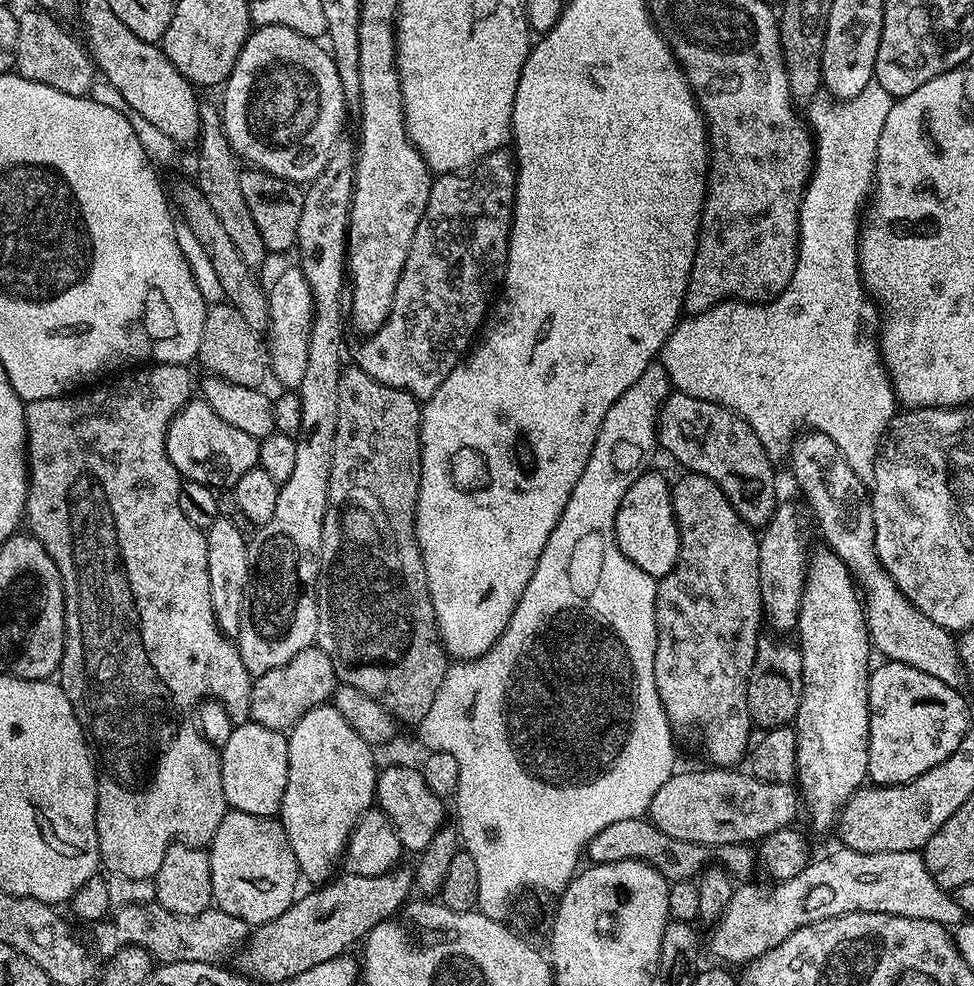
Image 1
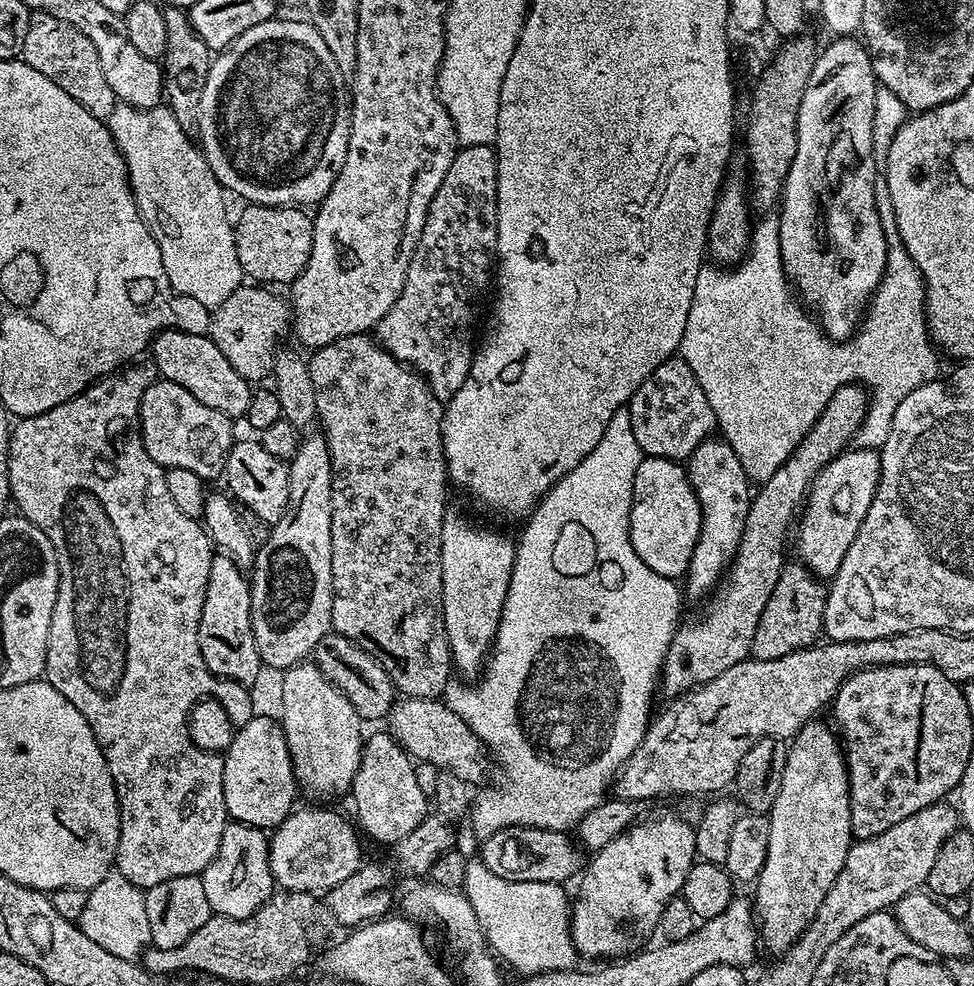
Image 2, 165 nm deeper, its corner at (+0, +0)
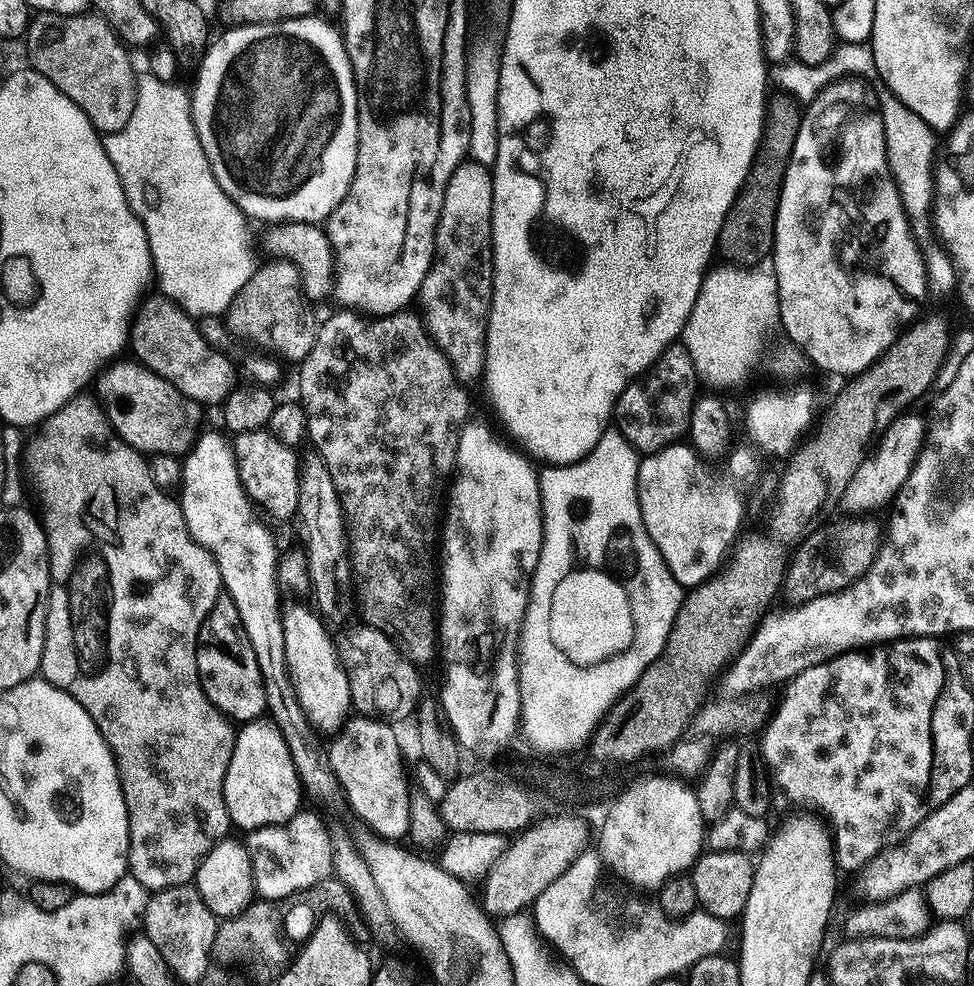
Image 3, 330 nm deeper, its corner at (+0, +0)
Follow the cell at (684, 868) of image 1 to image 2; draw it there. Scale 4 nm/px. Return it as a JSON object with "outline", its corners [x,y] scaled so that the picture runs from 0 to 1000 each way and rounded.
{"outline":[[[539,836],[524,838],[511,842],[507,846],[498,849],[491,865],[493,875],[499,878],[505,886],[511,886],[511,890],[520,890],[524,895],[561,895],[562,897],[582,898],[582,892],[590,894],[599,885],[602,879],[602,868],[597,857],[590,851],[586,852],[583,844],[570,844],[564,840],[545,840]]]}

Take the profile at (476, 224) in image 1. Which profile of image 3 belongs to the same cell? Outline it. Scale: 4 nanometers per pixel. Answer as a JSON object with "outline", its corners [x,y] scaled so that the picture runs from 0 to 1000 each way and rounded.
{"outline":[[[480,160],[462,178],[458,197],[454,201],[454,217],[448,230],[448,256],[444,269],[433,286],[429,306],[435,310],[433,323],[444,345],[456,356],[472,388],[485,391],[497,379],[499,349],[501,343],[501,319],[505,313],[505,206],[507,189],[505,176],[500,169]]]}

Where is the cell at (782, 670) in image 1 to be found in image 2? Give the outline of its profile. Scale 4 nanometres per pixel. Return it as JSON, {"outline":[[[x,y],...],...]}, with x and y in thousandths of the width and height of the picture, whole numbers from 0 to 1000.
{"outline":[[[820,570],[806,571],[803,582],[799,586],[799,594],[795,594],[795,602],[786,611],[786,619],[782,619],[782,627],[778,627],[778,639],[774,639],[772,665],[778,669],[803,667],[812,661],[835,656],[838,648],[843,648],[846,639],[846,616],[850,610],[850,596],[831,576]]]}

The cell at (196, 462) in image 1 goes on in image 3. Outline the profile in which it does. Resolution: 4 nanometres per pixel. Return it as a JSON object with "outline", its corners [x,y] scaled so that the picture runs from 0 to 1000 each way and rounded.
{"outline":[[[127,364],[111,369],[97,385],[98,401],[111,421],[116,436],[131,451],[149,460],[165,458],[185,462],[192,459],[207,432],[206,411],[191,404],[187,396],[183,396],[175,387],[170,387],[170,383],[158,379],[139,364]]]}

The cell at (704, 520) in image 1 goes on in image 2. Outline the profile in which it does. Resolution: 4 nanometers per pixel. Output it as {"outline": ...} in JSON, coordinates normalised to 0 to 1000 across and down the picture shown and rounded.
{"outline":[[[728,444],[719,449],[706,461],[704,478],[721,521],[719,546],[717,554],[713,556],[713,566],[708,568],[704,589],[708,603],[726,605],[740,591],[756,564],[774,499],[768,496],[770,488],[766,477],[762,477],[758,460],[754,460],[752,453],[742,444]]]}

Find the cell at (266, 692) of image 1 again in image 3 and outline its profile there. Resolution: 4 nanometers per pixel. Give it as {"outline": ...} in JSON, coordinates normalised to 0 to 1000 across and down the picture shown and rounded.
{"outline":[[[371,635],[363,641],[357,641],[353,646],[348,646],[347,660],[349,670],[355,680],[355,688],[359,692],[359,708],[361,718],[371,726],[380,726],[384,730],[408,732],[424,725],[427,715],[433,709],[431,703],[431,682],[425,670],[409,656],[407,650],[401,649],[397,643],[387,637]]]}

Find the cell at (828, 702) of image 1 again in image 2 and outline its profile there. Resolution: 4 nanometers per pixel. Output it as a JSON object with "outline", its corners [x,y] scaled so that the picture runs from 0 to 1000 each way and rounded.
{"outline":[[[831,732],[823,735],[820,742],[812,747],[809,755],[809,776],[807,781],[803,781],[803,798],[799,800],[799,809],[795,809],[795,817],[786,825],[793,841],[791,842],[791,862],[786,862],[786,878],[782,882],[779,892],[775,894],[776,911],[774,910],[774,919],[778,924],[778,933],[782,940],[782,957],[783,960],[790,961],[796,968],[804,968],[809,961],[830,942],[830,936],[840,927],[840,921],[844,919],[844,913],[856,899],[856,890],[860,890],[860,882],[869,874],[869,866],[874,862],[877,849],[875,846],[875,827],[873,826],[873,797],[871,796],[871,772],[867,766],[864,751],[857,741],[854,742],[846,734]]]}

